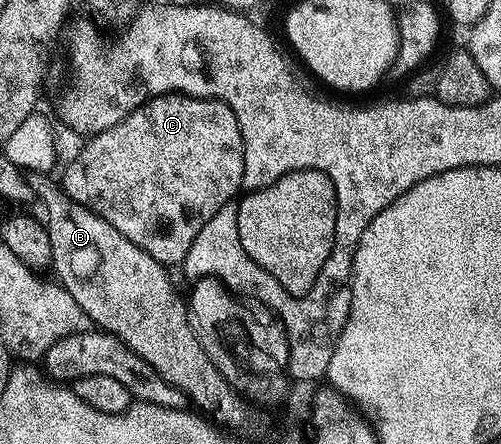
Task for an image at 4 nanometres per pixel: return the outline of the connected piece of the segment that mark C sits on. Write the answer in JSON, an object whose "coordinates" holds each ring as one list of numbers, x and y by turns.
{"coordinates":[[163,93,160,97,151,97,136,111,129,113,123,121,110,129,105,129,102,133,93,134,87,141,90,142,75,155,74,162,66,169,66,174,60,177,62,190,76,203,87,205,92,212,100,214,104,220,112,223,112,227,116,227,116,231,120,231,120,235,136,243,136,247,148,251,152,259,167,267,181,266,185,262,188,247,192,247,192,239,200,235,200,227,204,227,204,223,208,223,208,219,212,219,212,215,216,215,220,207,230,205,239,196,238,189,243,188,244,147,240,135,240,123,236,123,232,107,228,107,223,101,215,101,209,97,187,97,185,93]]}

